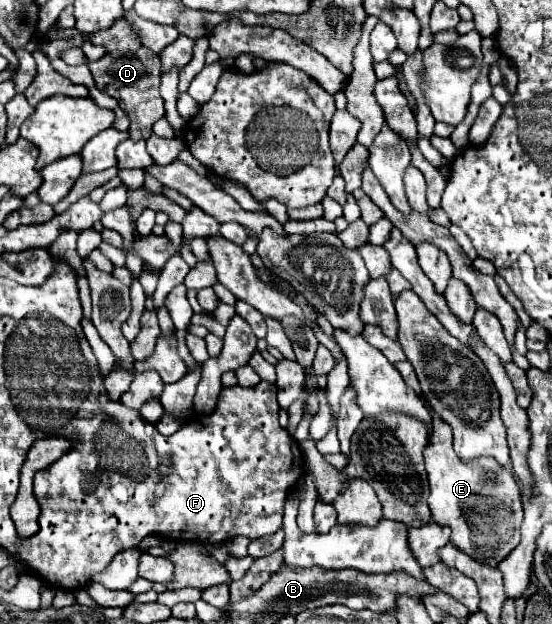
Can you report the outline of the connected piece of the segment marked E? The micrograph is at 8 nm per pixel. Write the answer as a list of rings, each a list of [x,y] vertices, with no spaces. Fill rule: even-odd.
[[[432,411],[432,431],[428,435],[428,447],[424,449],[424,463],[430,481],[432,519],[438,525],[452,529],[452,543],[480,563],[498,565],[520,541],[522,503],[520,487],[512,473],[500,467],[492,457],[482,457],[480,465],[464,463],[452,449],[452,429],[446,421]]]

